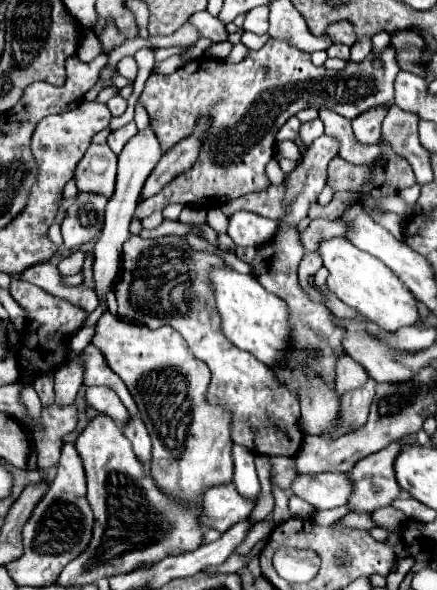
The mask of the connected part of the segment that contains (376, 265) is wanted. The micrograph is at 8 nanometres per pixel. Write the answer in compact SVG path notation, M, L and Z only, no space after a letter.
M331 238L327 242L321 242L319 254L323 258L323 266L329 270L327 288L335 292L337 298L349 308L355 308L357 314L361 314L365 320L377 324L379 330L397 332L403 326L415 326L419 322L415 296L379 258L361 252L345 238Z

